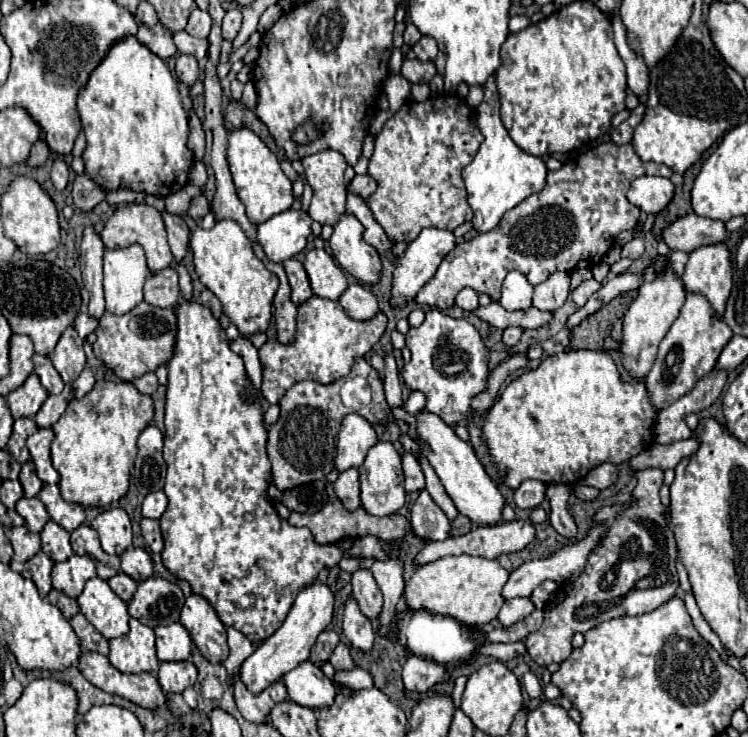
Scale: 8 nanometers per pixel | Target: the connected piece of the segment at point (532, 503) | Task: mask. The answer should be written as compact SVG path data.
M526 480L514 492L514 502L518 508L536 508L546 498L546 484L540 480Z

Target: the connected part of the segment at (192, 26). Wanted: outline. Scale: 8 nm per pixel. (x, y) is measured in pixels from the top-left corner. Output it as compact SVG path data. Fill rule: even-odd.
M194 8L192 14L190 14L190 20L186 24L186 32L190 36L196 36L196 38L208 38L210 34L210 14L208 12L202 12L200 8Z

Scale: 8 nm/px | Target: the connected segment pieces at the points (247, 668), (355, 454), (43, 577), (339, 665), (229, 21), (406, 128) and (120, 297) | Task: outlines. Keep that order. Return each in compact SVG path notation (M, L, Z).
M314 582L308 588L304 588L296 596L284 624L242 662L240 680L246 684L246 688L252 694L260 694L270 684L282 680L282 676L292 668L296 668L300 662L306 662L312 644L316 642L318 634L326 630L326 626L332 620L332 614L334 614L334 594L326 584Z
M348 414L344 416L338 432L338 456L336 456L336 468L340 472L348 468L360 468L366 452L378 442L374 426L362 418L360 414Z
M38 552L36 556L32 556L26 564L24 564L24 574L30 576L30 580L36 584L38 594L42 598L48 596L48 592L52 590L52 580L50 580L50 572L52 572L54 562L44 554Z
M342 642L336 646L336 650L334 650L332 658L330 658L330 664L334 666L334 670L352 670L352 668L356 668L356 664L350 658L348 646L342 644Z
M230 8L222 20L222 38L224 40L234 40L238 30L242 26L242 12L240 8Z
M458 94L430 96L426 102L406 100L402 108L392 118L388 118L382 132L376 136L374 156L370 158L368 174L378 182L378 190L370 198L366 198L366 204L392 242L412 242L426 226L452 232L456 226L472 218L472 208L464 192L464 182L460 180L460 168L474 160L482 140L480 130L476 128L474 112L476 110L468 106L466 98Z
M138 244L104 250L104 294L106 312L126 314L144 300L142 288L150 270Z

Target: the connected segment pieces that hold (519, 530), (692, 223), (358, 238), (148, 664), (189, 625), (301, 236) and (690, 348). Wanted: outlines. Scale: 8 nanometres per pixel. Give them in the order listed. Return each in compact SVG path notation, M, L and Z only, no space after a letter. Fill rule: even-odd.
M514 520L514 522L502 522L502 524L494 524L494 526L478 526L472 532L468 532L466 536L454 536L442 542L430 542L426 544L418 556L414 558L414 564L424 566L430 564L442 556L460 556L460 554L468 554L468 556L482 556L488 560L496 560L502 554L512 554L518 552L522 548L526 548L530 542L534 540L534 526L530 522L522 522L522 520Z
M688 214L674 224L670 224L664 230L664 242L672 250L682 250L682 252L692 252L702 246L710 244L720 244L728 240L728 230L724 222L712 220L712 218L702 218L696 214Z
M344 214L334 226L330 248L338 264L358 282L378 284L382 274L382 262L376 248L362 240L362 232L364 226L354 216Z
M130 618L128 634L110 640L110 664L124 674L156 672L160 666L154 648L154 630Z
M192 594L190 598L186 598L180 622L188 630L192 642L196 644L196 648L204 658L208 658L208 648L206 648L208 640L216 640L222 648L228 648L226 628L216 616L214 608L202 596Z
M286 210L258 224L258 240L272 262L284 262L306 248L312 218L302 210Z
M688 294L680 310L680 316L676 318L672 328L660 342L658 358L646 376L648 398L650 404L656 408L656 412L662 412L670 404L674 404L678 398L688 394L702 376L712 372L724 344L730 338L732 338L732 330L724 320L716 318L708 300L704 300L704 296Z

